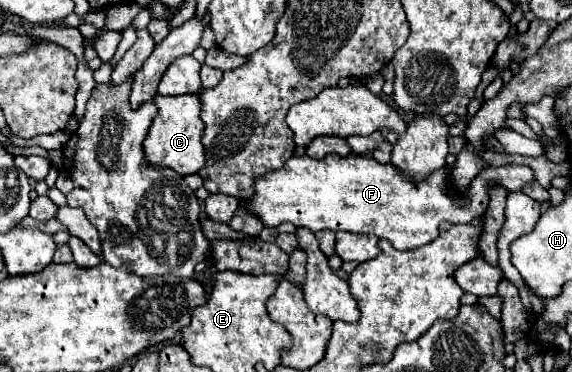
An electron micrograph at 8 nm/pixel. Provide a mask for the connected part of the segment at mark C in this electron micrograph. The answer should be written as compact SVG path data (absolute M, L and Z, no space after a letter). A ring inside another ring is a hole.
M193 94L155 96L157 114L143 140L145 160L157 168L173 168L177 174L197 174L205 166L205 150L201 148L201 100Z

